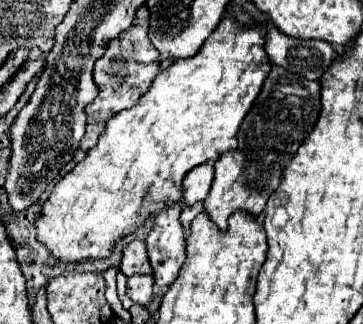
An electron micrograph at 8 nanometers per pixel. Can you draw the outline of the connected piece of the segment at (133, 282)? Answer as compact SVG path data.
M151 275L129 277L127 279L127 297L137 305L147 307L153 297L153 277Z

